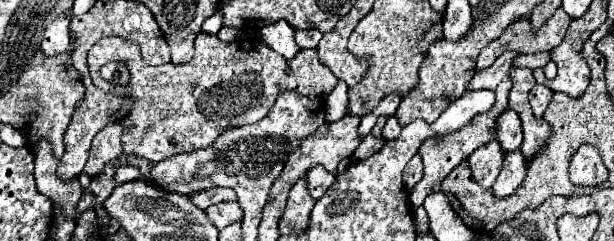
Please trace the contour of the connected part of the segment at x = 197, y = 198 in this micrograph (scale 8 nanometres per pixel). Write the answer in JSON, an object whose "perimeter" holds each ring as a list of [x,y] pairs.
{"perimeter":[[[214,187],[214,189],[206,189],[206,191],[198,191],[198,195],[188,195],[188,199],[198,205],[200,209],[206,209],[214,203],[220,201],[236,201],[236,193],[232,189],[224,189],[224,187]]]}

